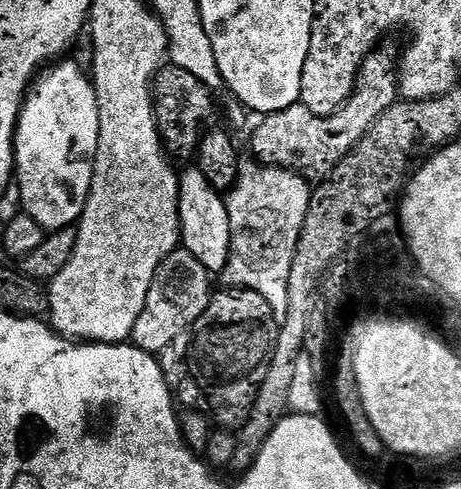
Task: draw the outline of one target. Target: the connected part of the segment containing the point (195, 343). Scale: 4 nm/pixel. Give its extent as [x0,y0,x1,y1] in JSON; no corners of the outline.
[189,288,279,430]

